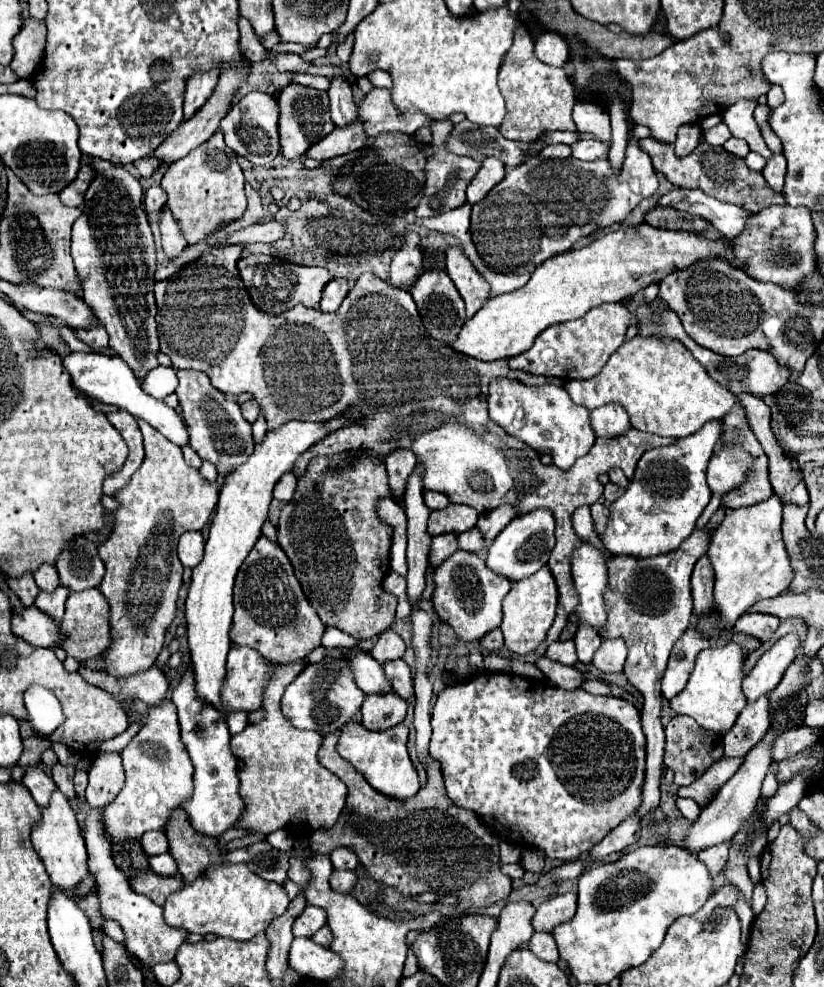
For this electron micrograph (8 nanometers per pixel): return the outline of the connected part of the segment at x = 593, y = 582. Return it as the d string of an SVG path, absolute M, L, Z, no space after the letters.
M583 543L573 553L573 581L577 587L577 593L581 597L579 601L579 621L589 623L593 629L603 629L607 611L603 601L603 589L607 587L607 565L605 557L599 549L595 549L589 543Z

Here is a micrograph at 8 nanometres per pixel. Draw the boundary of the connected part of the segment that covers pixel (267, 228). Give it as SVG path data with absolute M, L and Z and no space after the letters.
M269 221L263 225L251 225L231 235L231 245L249 245L249 243L273 243L285 235L285 225Z

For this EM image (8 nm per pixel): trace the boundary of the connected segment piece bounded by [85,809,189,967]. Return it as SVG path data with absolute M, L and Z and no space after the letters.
M99 809L89 811L87 823L85 823L85 843L87 843L87 851L89 851L89 871L97 879L97 885L99 885L101 913L107 919L115 919L115 921L121 923L123 933L125 933L127 951L133 953L139 961L143 961L149 967L153 967L157 963L173 961L175 955L177 955L177 951L179 951L179 947L185 943L185 939L187 939L189 933L185 929L169 927L165 923L165 919L163 919L163 907L151 903L149 897L143 897L143 895L135 893L129 887L127 877L113 863L111 843L107 841L105 833L103 833L101 811Z

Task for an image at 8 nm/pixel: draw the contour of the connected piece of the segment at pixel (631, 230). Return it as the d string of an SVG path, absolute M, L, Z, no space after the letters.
M647 223L607 233L585 247L549 257L535 269L525 287L489 299L469 321L465 321L459 339L451 343L451 347L481 361L521 355L547 327L579 319L589 309L603 303L619 303L633 297L639 289L659 283L663 277L687 269L701 259L725 259L737 269L745 267L743 261L735 257L731 243L713 241L697 233L655 229Z

